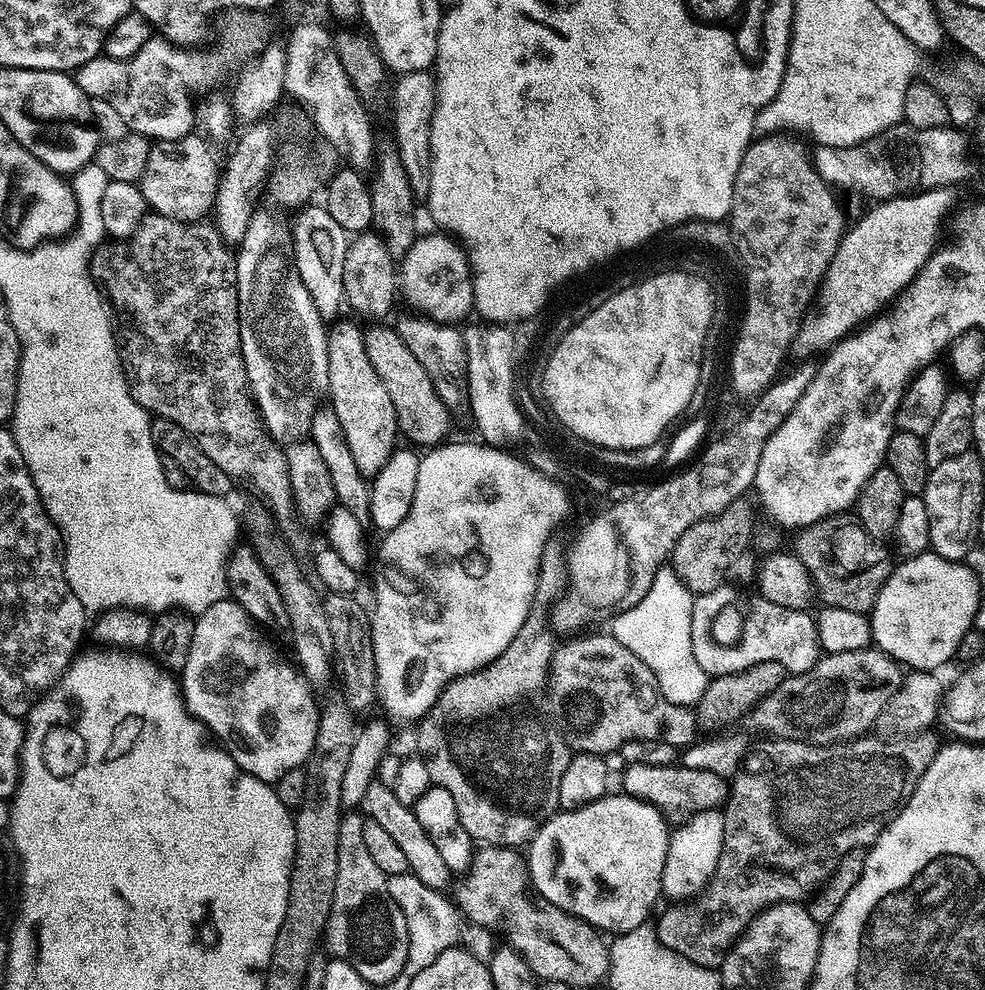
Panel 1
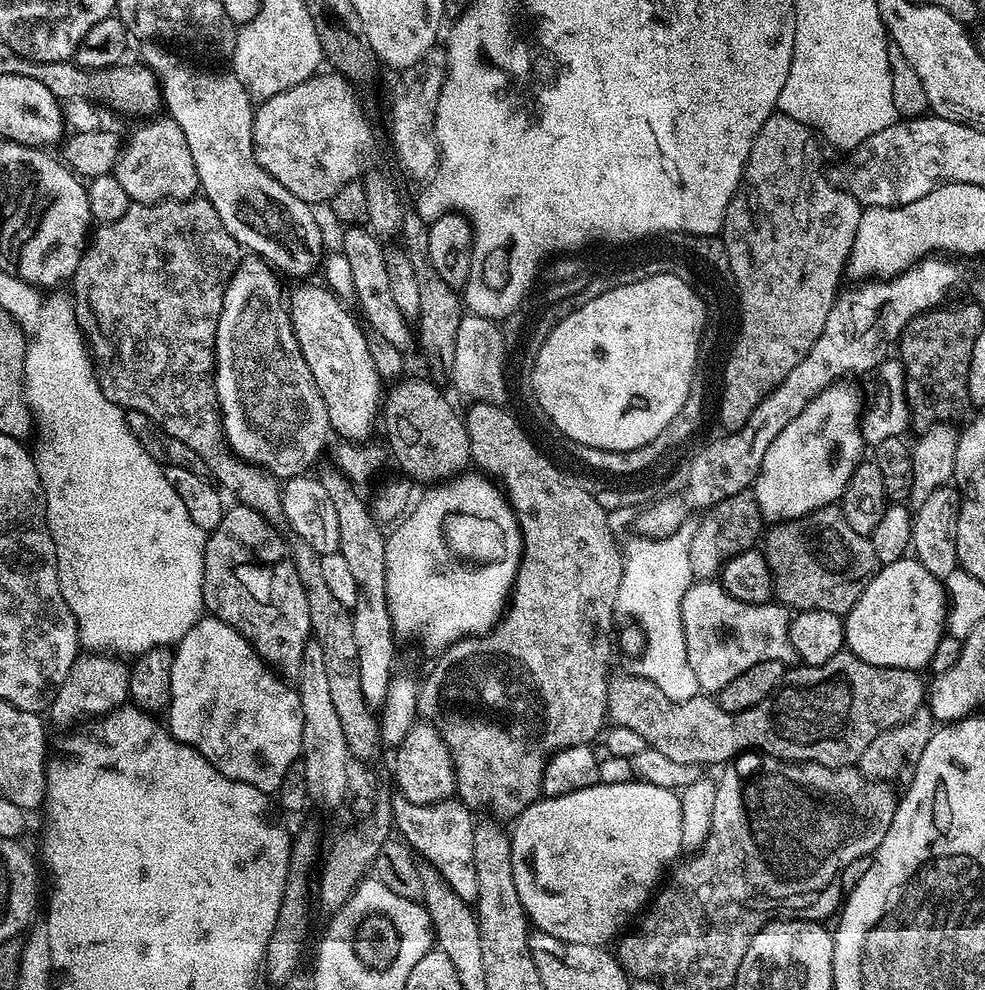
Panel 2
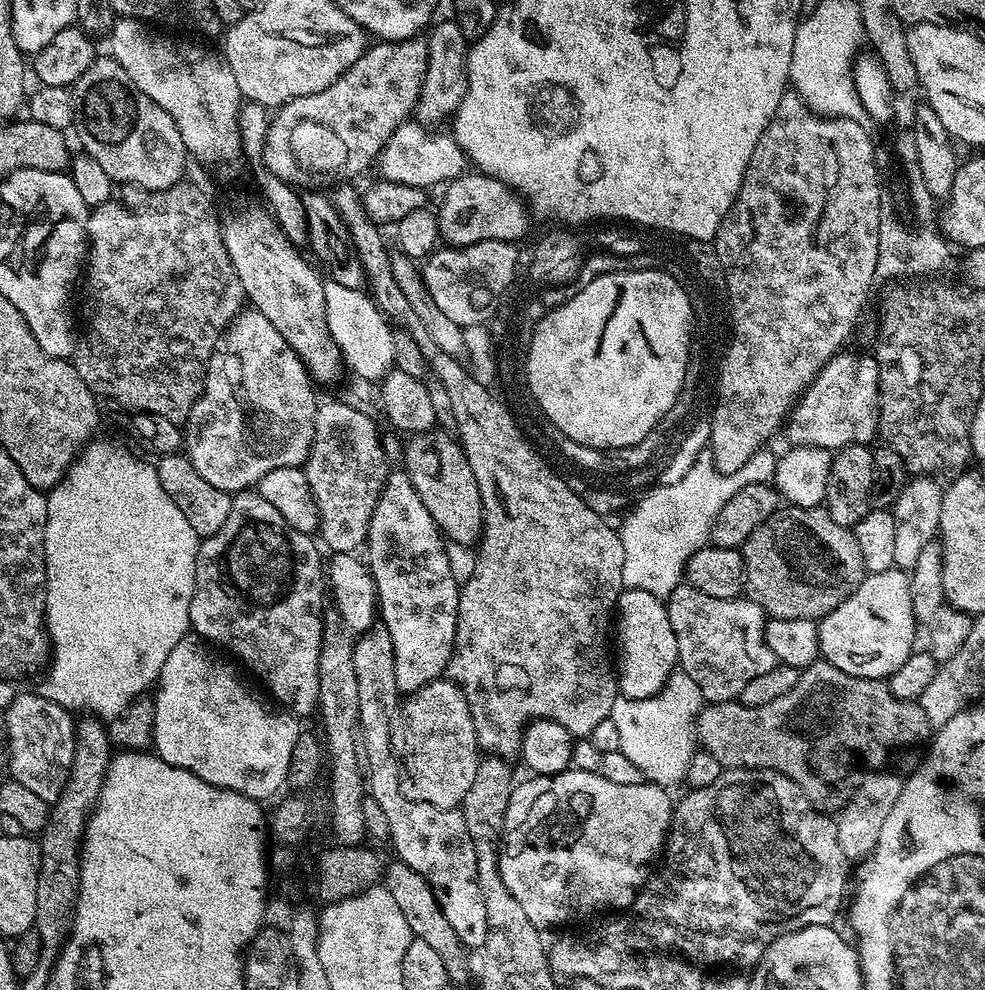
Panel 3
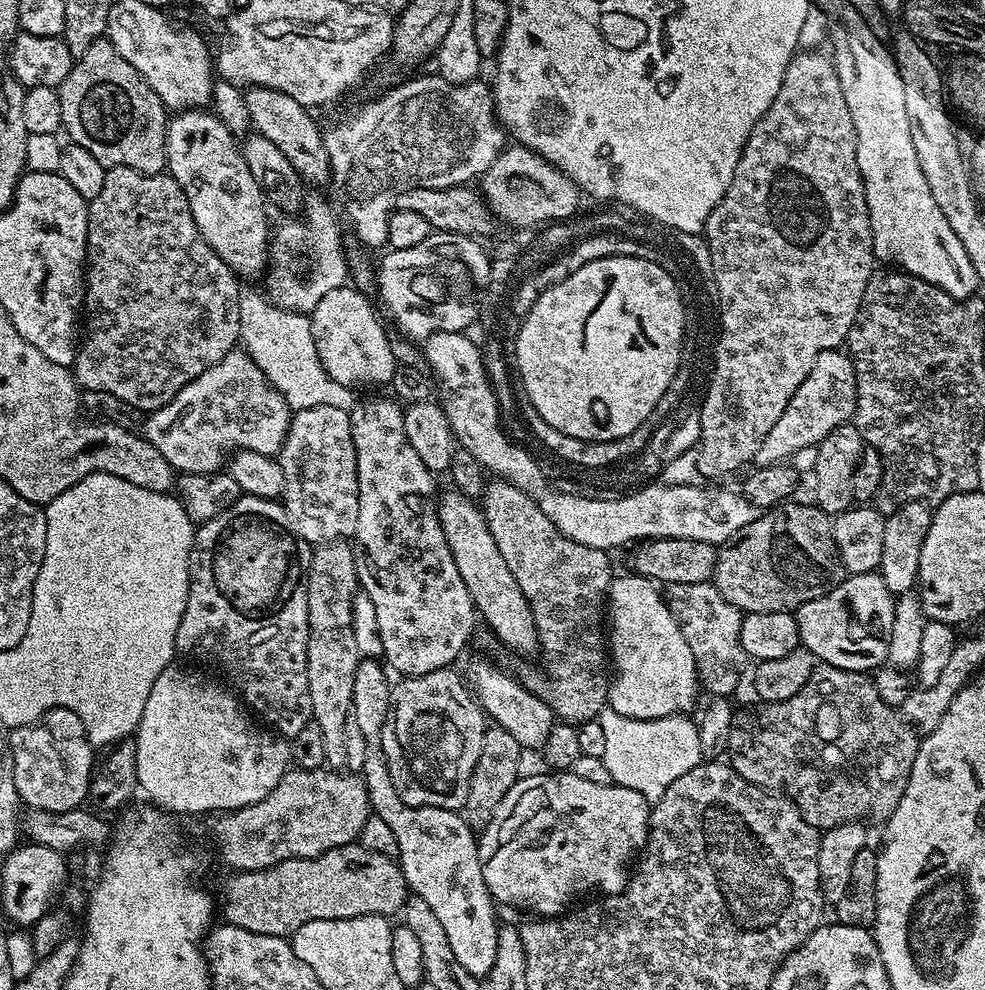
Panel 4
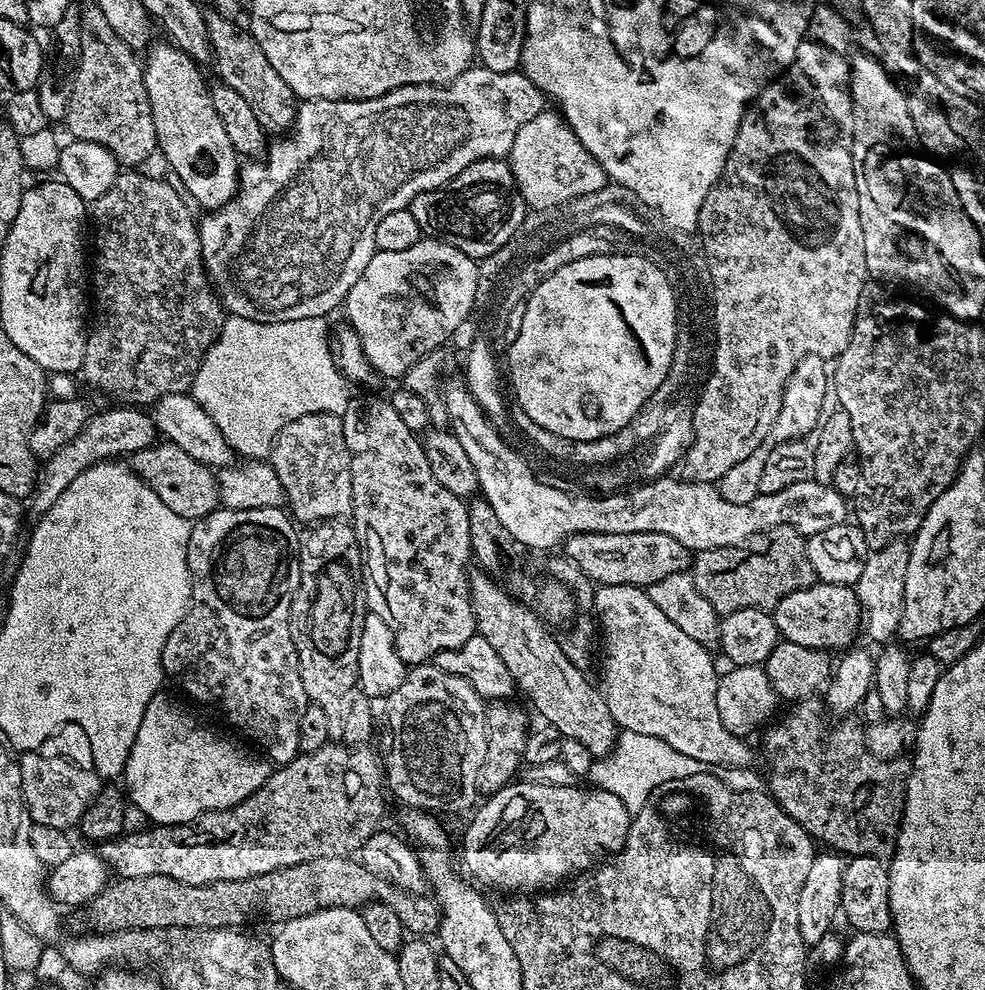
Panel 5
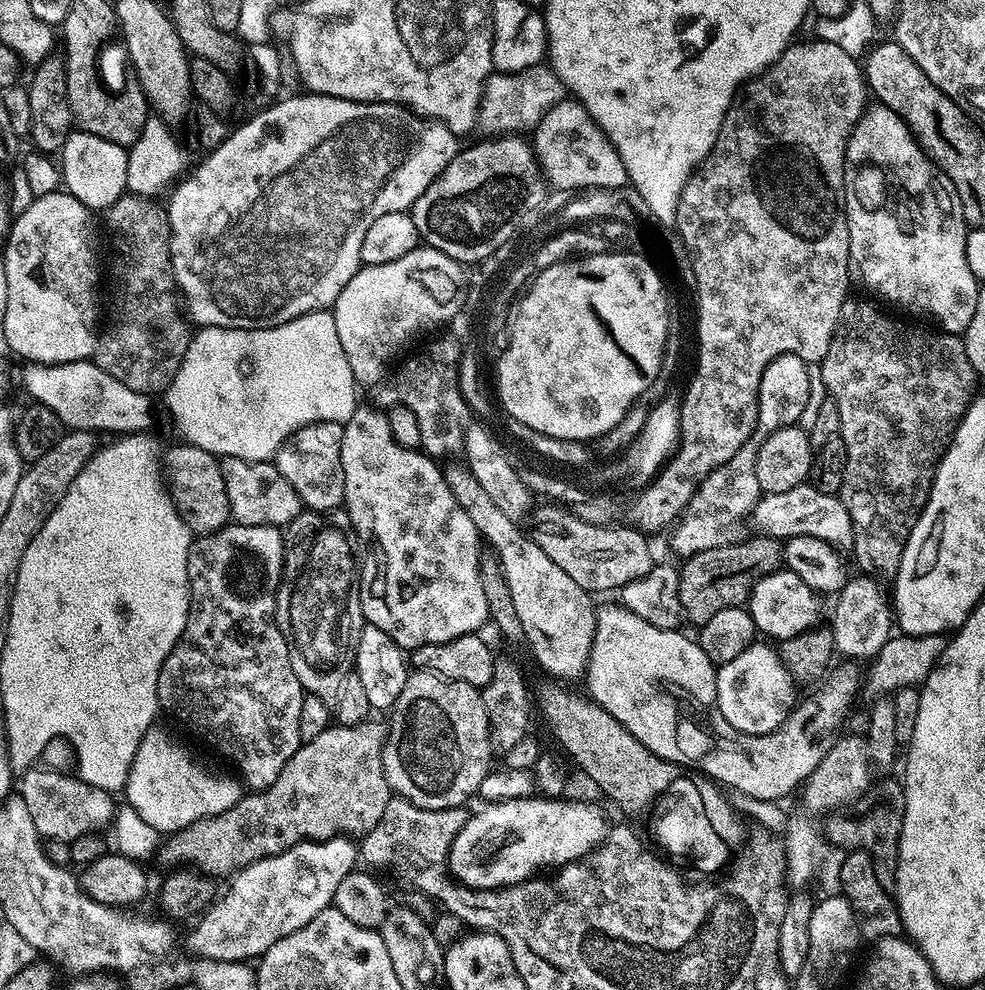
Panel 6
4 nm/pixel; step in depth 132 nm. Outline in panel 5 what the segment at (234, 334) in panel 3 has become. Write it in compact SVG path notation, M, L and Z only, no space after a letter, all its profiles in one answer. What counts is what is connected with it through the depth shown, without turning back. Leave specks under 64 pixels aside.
M112 406L105 412L89 415L86 426L82 426L82 434L74 438L74 442L66 442L62 450L58 450L54 455L47 457L39 469L36 484L32 487L30 503L36 514L42 514L58 502L62 490L78 478L80 472L85 472L91 464L103 464L113 458L120 458L125 454L141 452L144 448L151 448L157 443L158 433L156 423L152 421L151 415L147 411L136 406Z

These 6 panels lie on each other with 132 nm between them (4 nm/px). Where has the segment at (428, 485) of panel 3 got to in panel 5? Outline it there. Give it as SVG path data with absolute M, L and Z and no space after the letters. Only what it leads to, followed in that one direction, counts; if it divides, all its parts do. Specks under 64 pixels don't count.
M476 570L468 577L468 589L476 632L494 646L506 670L510 670L517 689L524 691L525 698L536 707L540 715L537 717L559 730L561 737L582 742L593 758L607 757L616 744L618 725L610 714L610 706L606 706L603 692L584 677L585 669L574 666L574 662L566 658L560 640L548 633L540 622L541 617L519 604L508 593L511 591L497 580Z

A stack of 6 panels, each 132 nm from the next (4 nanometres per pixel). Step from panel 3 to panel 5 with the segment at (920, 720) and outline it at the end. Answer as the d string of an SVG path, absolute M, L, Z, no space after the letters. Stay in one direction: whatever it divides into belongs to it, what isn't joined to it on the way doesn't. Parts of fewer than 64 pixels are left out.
M819 699L801 700L789 708L792 709L780 721L777 719L764 736L764 760L768 763L767 791L772 799L782 811L790 814L790 818L794 818L794 822L798 822L798 826L802 826L802 830L808 832L813 841L824 843L824 846L848 858L873 856L885 862L891 861L896 853L900 823L904 820L904 798L908 795L911 763L904 758L884 760L874 755L868 749L865 729L859 723L836 722L832 729L828 729L824 721L826 712Z

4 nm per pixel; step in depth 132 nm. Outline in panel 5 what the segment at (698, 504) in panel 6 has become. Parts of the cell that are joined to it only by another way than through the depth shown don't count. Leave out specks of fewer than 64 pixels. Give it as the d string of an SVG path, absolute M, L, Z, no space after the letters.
M807 356L802 358L802 362L798 362L798 366L794 366L794 370L784 386L778 418L774 418L774 426L770 426L770 430L764 441L758 446L758 450L753 450L746 458L742 458L742 462L738 462L738 466L730 466L730 470L726 470L726 474L722 474L718 487L722 498L726 498L726 502L750 502L750 498L759 496L758 478L762 478L762 466L766 463L770 450L774 450L774 446L787 440L807 437L807 432L808 435L815 433L822 419L820 407L824 404L824 395L827 392L829 395L830 392L830 376L826 368L824 372L824 364L825 361L819 356Z

